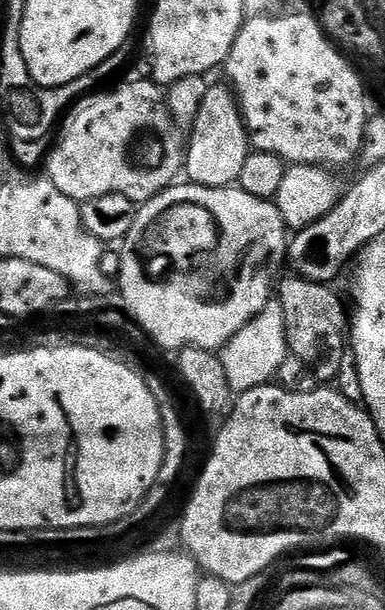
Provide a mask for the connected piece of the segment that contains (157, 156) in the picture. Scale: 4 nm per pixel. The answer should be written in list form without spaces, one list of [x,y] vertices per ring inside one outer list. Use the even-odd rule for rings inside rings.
[[[150,79],[131,80],[112,92],[103,91],[99,90],[76,100],[62,117],[61,127],[58,129],[59,141],[56,144],[54,141],[45,160],[45,176],[65,197],[76,202],[101,198],[101,194],[125,194],[125,198],[136,202],[152,200],[184,175],[184,133],[171,117],[164,89]]]

